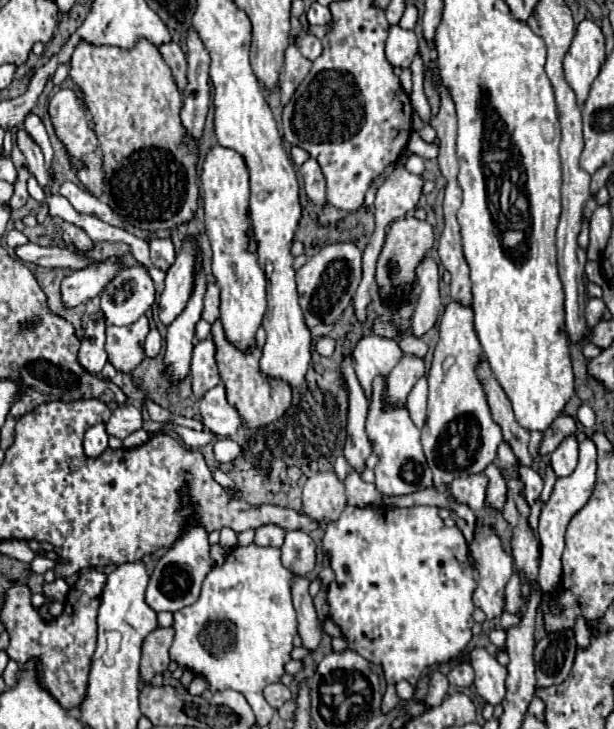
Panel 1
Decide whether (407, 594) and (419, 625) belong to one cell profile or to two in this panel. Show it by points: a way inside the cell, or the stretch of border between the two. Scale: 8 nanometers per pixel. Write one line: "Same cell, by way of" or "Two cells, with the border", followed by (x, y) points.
Same cell, by way of (409, 614)

